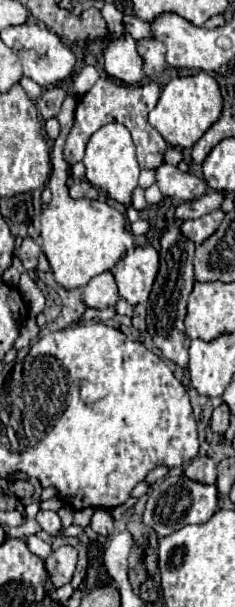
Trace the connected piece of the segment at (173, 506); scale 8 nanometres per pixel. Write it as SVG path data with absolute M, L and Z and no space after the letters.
M166 476L160 484L154 486L146 510L144 510L144 522L158 534L158 536L170 536L172 532L184 528L186 524L204 524L212 518L212 514L218 510L218 490L216 486L194 482L186 476Z

